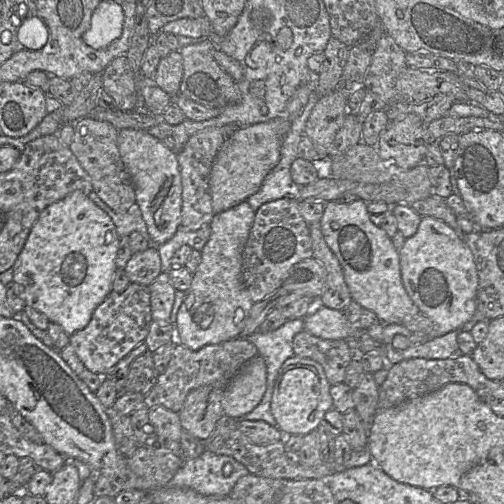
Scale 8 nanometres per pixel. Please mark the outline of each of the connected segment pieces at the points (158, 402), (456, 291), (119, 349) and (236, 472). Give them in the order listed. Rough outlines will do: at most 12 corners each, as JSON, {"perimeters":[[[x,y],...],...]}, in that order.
{"perimeters":[[[240,337],[192,351],[177,343],[144,397],[179,413],[190,391],[225,390],[256,355]],[[422,217],[399,250],[402,282],[434,323],[460,330],[477,309],[472,251]],[[149,288],[111,291],[69,344],[106,375],[145,342]],[[205,450],[169,483],[204,496],[229,496],[249,470]]]}

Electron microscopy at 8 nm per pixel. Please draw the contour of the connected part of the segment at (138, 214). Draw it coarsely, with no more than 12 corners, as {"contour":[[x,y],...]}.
{"contour":[[92,190],[88,196],[111,217],[119,237],[139,232],[150,240],[136,202],[126,213],[108,207]]}

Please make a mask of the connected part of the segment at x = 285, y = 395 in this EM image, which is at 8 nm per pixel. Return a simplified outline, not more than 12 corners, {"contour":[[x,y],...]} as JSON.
{"contour":[[292,356],[271,412],[283,435],[317,431],[333,407],[321,364]]}

